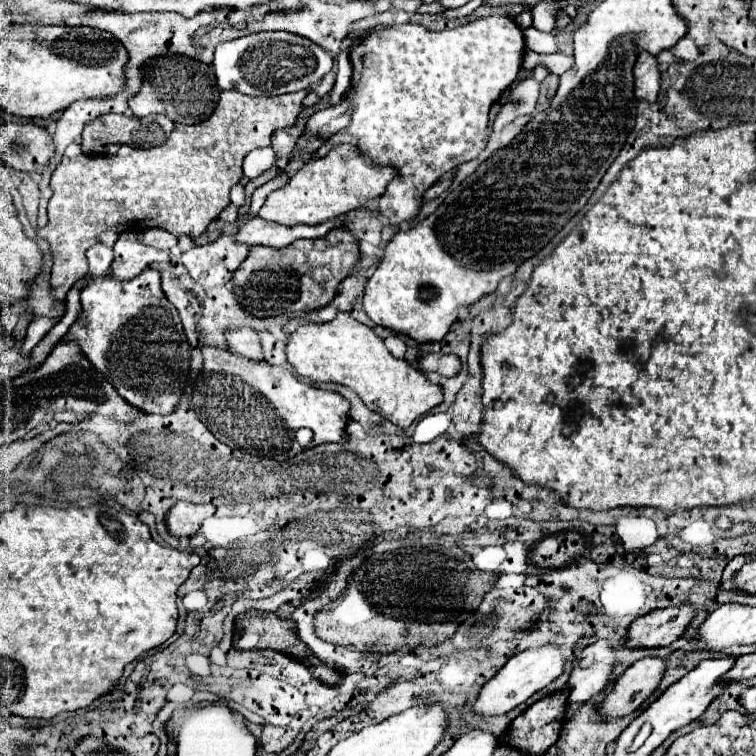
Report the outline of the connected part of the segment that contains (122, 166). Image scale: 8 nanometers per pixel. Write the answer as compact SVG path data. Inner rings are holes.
M237 89L223 91L219 97L219 103L209 119L197 125L181 125L177 123L169 139L151 149L121 145L117 155L81 155L75 159L63 157L53 173L53 197L47 207L49 223L45 229L37 231L37 237L43 237L51 247L53 257L53 269L51 269L51 295L57 303L65 303L67 291L83 277L87 275L87 261L85 251L99 243L99 235L103 231L115 231L115 233L137 233L137 229L145 231L151 227L165 229L179 235L199 237L207 225L219 217L219 213L231 203L229 191L231 187L243 177L241 163L247 153L259 147L271 145L271 135L275 129L283 129L295 123L301 101L307 95L307 91L287 93L279 97L247 97L239 93Z

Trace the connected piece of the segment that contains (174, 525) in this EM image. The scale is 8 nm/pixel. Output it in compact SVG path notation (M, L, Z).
M177 501L167 513L167 529L173 537L191 537L197 533L203 519L215 513L213 505L195 505L189 501Z

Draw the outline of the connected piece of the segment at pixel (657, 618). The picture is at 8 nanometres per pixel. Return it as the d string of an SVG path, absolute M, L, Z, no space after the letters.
M691 603L677 607L655 609L635 619L627 633L627 647L663 647L677 641L693 621L695 609Z

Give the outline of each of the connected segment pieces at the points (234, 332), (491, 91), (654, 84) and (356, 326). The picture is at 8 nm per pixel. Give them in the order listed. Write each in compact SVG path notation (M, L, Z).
M251 327L225 329L225 339L227 339L229 347L235 353L239 353L243 357L251 357L251 359L263 359L259 337L257 337L257 333Z
M489 15L483 19L475 19L467 25L459 25L455 29L443 29L443 31L427 31L421 25L415 23L403 23L403 25L391 25L391 27L381 27L381 29L371 29L369 35L355 43L351 47L349 59L353 65L353 75L351 75L351 87L345 95L345 99L351 105L351 115L349 115L349 125L345 127L349 131L349 135L355 139L359 151L363 155L367 155L375 167L393 167L397 171L397 175L391 179L391 183L387 185L387 191L379 197L379 211L389 219L389 223L401 225L405 221L411 221L421 207L421 197L423 193L447 171L459 167L461 163L475 159L487 145L487 125L489 125L489 109L491 105L501 97L501 93L517 79L517 73L521 69L523 63L523 55L525 55L525 37L521 27L515 23L515 19L511 17L497 17L497 15Z
M641 51L637 57L637 63L633 67L633 75L635 75L635 95L637 99L647 99L649 103L657 101L659 95L659 87L661 87L661 71L659 71L659 63L653 55Z
M337 313L337 317L329 323L311 323L309 321L309 323L299 325L297 331L287 335L285 355L301 379L313 381L313 383L331 381L331 383L341 383L341 385L353 389L371 411L383 415L385 419L393 421L401 429L407 429L413 421L417 421L421 415L425 415L429 409L433 409L435 405L439 405L443 401L443 393L441 393L439 385L433 385L423 373L419 373L405 359L395 359L383 345L383 339L377 337L373 329L355 321L349 313Z

